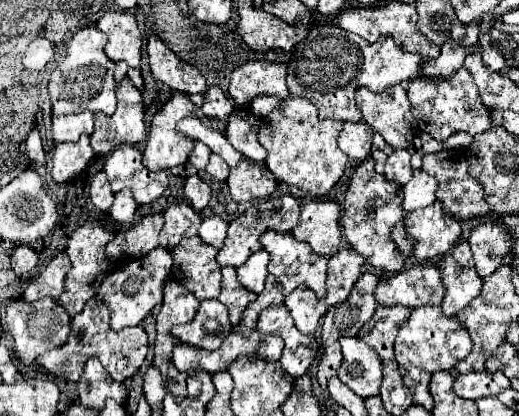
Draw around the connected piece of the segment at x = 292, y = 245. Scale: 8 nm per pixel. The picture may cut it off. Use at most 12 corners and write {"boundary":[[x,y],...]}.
{"boundary":[[274,231],[262,235],[268,272],[284,293],[326,297],[328,255]]}

